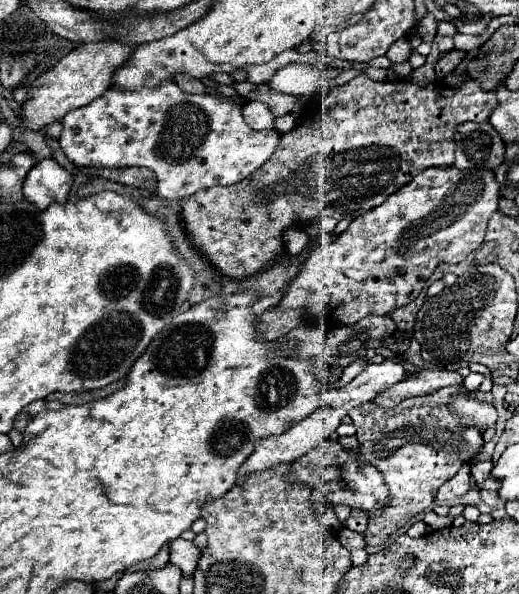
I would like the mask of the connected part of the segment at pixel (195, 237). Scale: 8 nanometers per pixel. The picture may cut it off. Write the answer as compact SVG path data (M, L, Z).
M359 74L355 76L351 82L343 84L341 88L337 88L335 92L335 110L329 108L325 110L323 114L307 120L307 122L301 122L299 126L295 126L291 132L283 134L281 136L281 142L277 146L277 150L273 152L273 156L257 170L253 172L253 176L249 180L241 180L241 184L233 184L229 188L225 186L213 186L213 188L205 188L201 192L195 192L193 196L187 196L181 200L181 210L183 210L183 220L185 220L185 228L187 232L191 234L191 240L193 244L199 248L199 252L203 256L207 256L207 260L219 268L225 276L229 278L235 278L235 280L243 280L243 278L249 278L253 276L255 272L263 270L275 256L283 254L285 252L285 244L283 244L283 232L297 224L297 222L309 222L309 220L317 220L317 218L325 218L325 216L331 216L335 220L343 220L343 218L355 218L379 204L383 204L383 200L397 192L401 186L405 186L409 180L413 180L421 170L425 168L431 168L431 166L453 166L453 152L455 152L455 142L453 142L453 130L455 130L455 124L459 122L465 122L465 120L475 120L475 122L483 122L489 118L489 114L493 112L493 108L497 106L497 98L493 92L483 92L479 88L479 84L459 84L455 88L451 86L445 86L441 82L431 82L427 84L425 88L419 86L419 84L413 84L409 80L403 80L403 78L397 78L397 80L383 80L383 82L377 82L377 80L371 80L369 76L365 74Z

